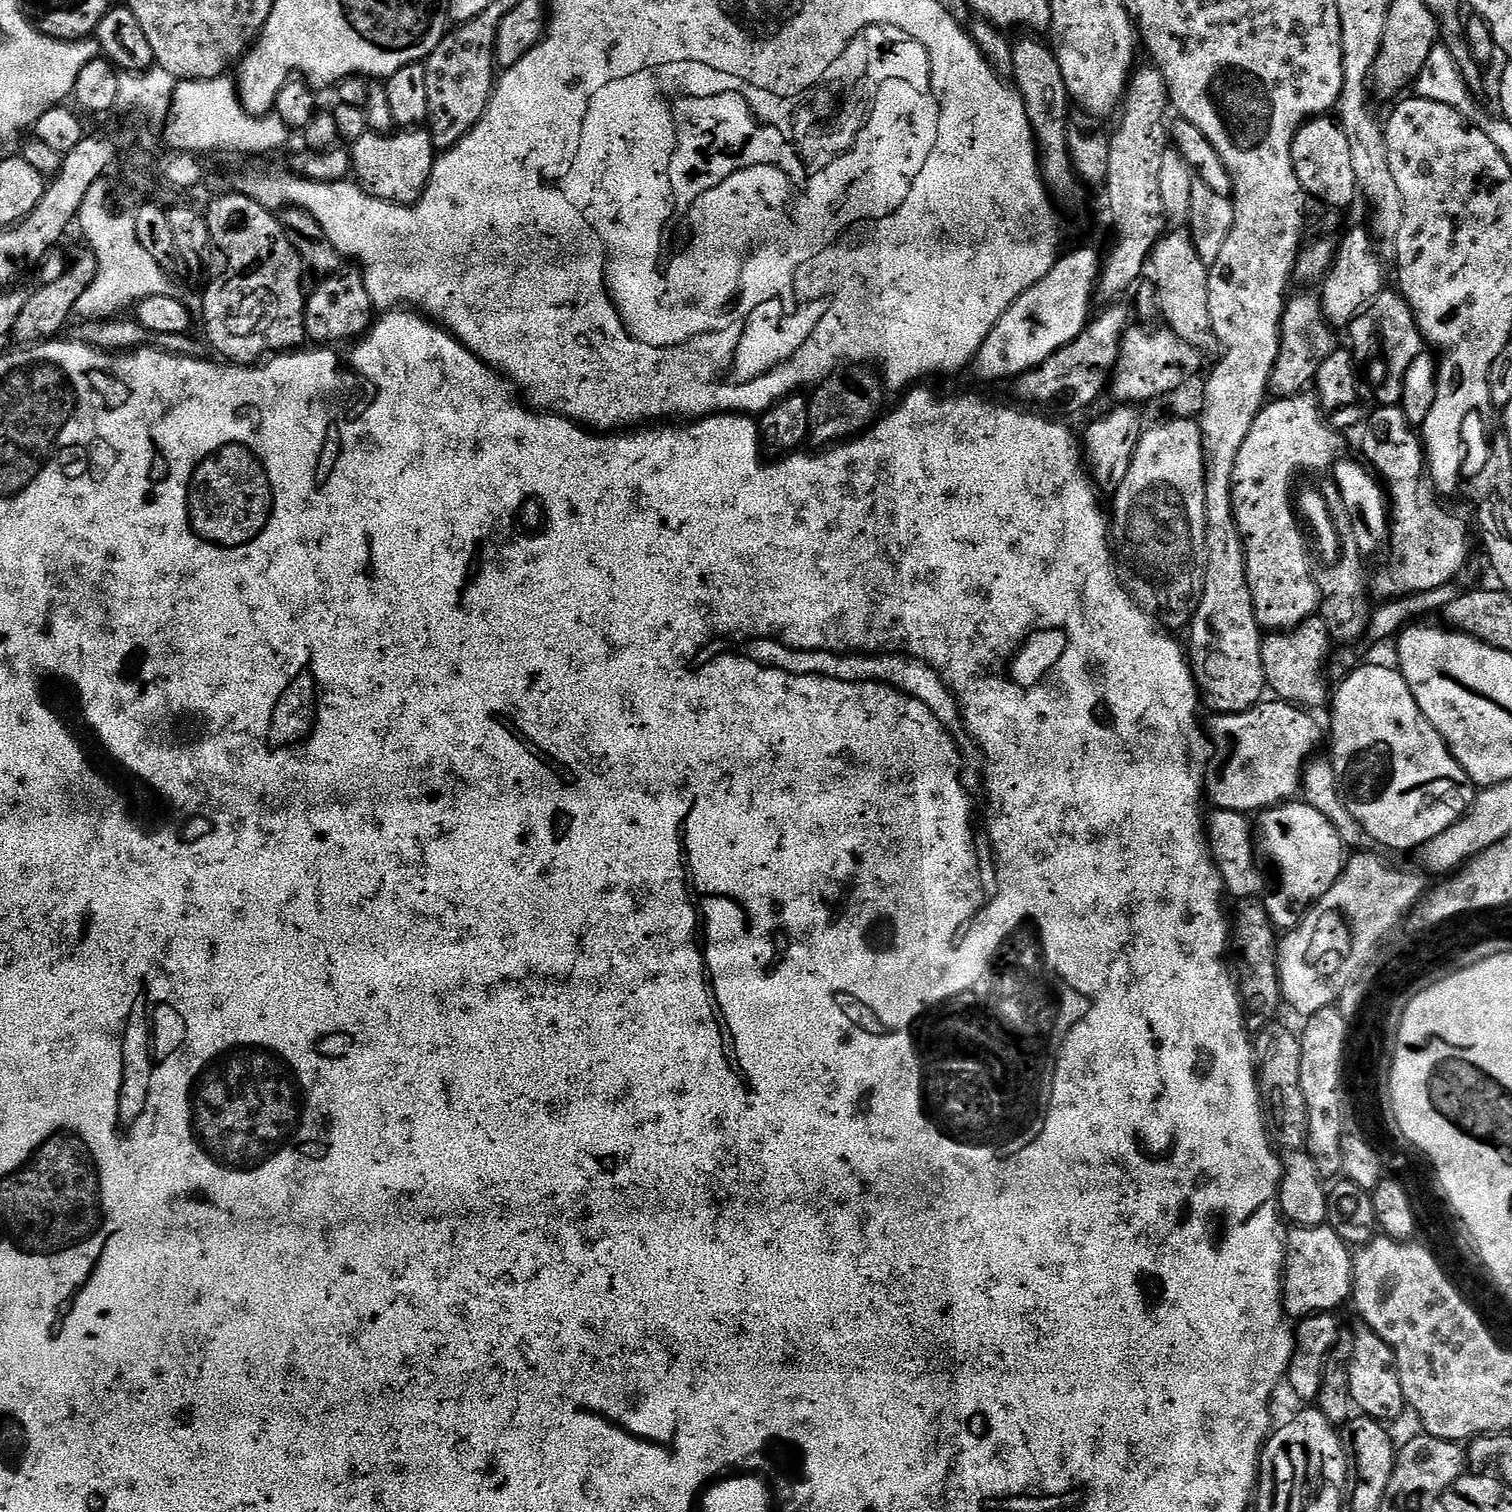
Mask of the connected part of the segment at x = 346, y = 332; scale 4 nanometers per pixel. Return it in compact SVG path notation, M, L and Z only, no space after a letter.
M341 266L323 277L316 289L309 291L304 306L304 330L309 341L320 346L336 346L339 340L355 341L363 337L374 323L372 299L364 285L359 267Z

